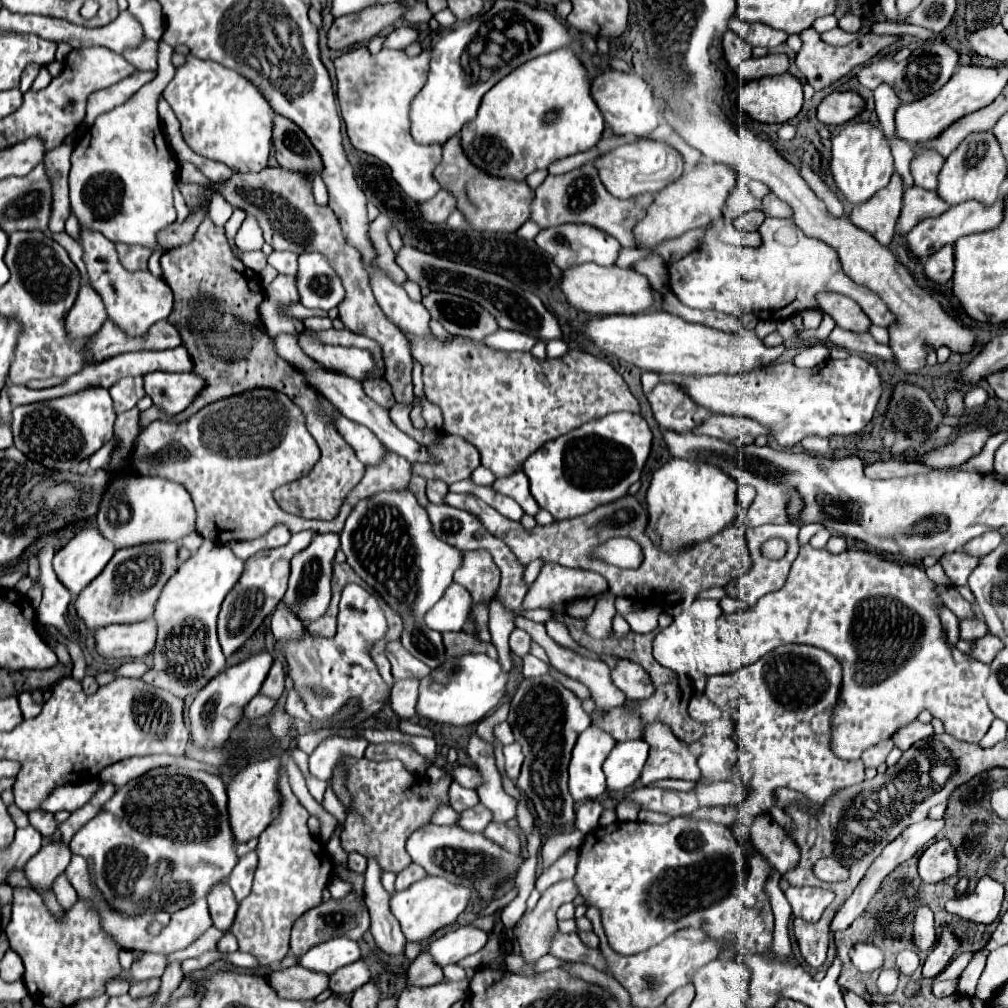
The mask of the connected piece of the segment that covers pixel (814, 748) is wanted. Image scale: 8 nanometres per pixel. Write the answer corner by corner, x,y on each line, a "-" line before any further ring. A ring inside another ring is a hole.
786,644
762,656
752,666
738,670
738,674
726,676
710,676
706,682
704,694
712,704
716,704
722,712
730,714
734,720
734,740
742,752
738,774
742,778
742,786
748,790
748,798
744,808
700,808
692,818
706,818
716,824
734,826
736,820
750,824
752,818
766,816
770,812
770,792
778,786
794,788
806,794
812,802
826,802
830,794
838,788
854,786
864,780
864,764
862,760
840,760
830,750
830,718
842,684
842,668
840,662
828,654
826,650
814,646

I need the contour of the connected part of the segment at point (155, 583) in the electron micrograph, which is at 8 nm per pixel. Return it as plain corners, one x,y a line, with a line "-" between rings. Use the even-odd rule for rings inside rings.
150,542
146,546
118,550
108,562
106,570
78,596
78,616
88,628
148,620
154,614
154,602
158,602
162,586
176,574
178,548
180,546
174,542

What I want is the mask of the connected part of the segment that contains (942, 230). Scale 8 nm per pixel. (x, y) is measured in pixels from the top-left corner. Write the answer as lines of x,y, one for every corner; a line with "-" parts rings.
1000,194
998,200
994,204
990,204
990,206
982,206
982,202
974,202
974,200
962,202
958,206
952,206
950,210
946,210
938,218
924,218
918,226
914,226
914,230
908,232
906,240
910,244
912,254
918,256
918,258
924,258
924,256
930,256
934,252
938,252
946,244
954,244
958,238
962,238
966,234
974,234
974,232
984,232
984,230
996,228
1004,220
1004,210
1006,210
1004,194

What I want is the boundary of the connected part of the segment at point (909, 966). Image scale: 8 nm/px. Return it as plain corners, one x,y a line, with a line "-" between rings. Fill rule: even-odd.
902,950
900,954
897,954
896,966
901,974
912,975
920,966
918,954
912,950

